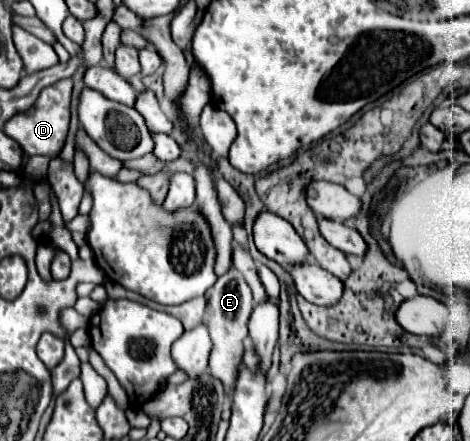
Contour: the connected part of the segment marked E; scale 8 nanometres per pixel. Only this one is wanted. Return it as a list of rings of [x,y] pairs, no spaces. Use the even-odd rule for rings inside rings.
[[[230,268],[208,290],[206,298],[208,298],[208,304],[206,304],[208,330],[214,344],[210,354],[210,374],[224,382],[226,394],[230,396],[232,384],[236,380],[236,360],[240,360],[240,352],[244,350],[244,338],[248,334],[248,318],[252,312],[252,290],[240,272],[236,268]]]

